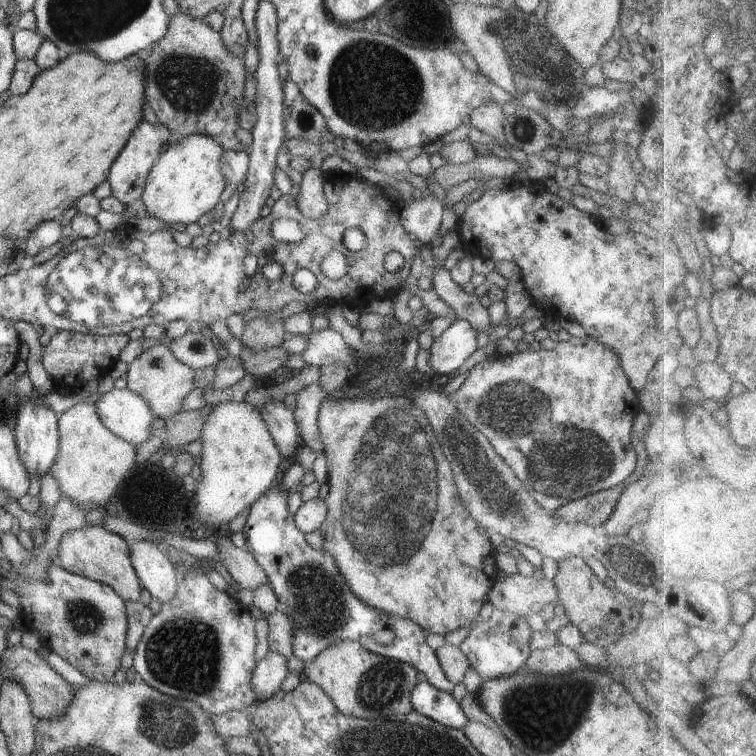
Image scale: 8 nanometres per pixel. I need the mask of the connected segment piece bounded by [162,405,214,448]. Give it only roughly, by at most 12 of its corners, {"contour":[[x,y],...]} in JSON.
{"contour":[[214,406],[181,411],[162,433],[163,448],[184,447],[200,438]]}

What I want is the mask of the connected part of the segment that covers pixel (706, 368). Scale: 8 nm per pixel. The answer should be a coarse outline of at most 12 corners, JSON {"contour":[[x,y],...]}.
{"contour":[[718,362],[696,370],[700,396],[730,398],[734,378]]}

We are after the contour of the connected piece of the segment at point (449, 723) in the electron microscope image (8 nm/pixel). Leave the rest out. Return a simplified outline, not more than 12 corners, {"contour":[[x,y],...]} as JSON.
{"contour":[[419,682],[415,712],[462,731],[468,722],[452,693]]}

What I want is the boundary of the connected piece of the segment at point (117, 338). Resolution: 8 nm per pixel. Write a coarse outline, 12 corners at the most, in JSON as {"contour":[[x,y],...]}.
{"contour":[[58,331],[42,364],[56,390],[107,383],[129,336]]}

